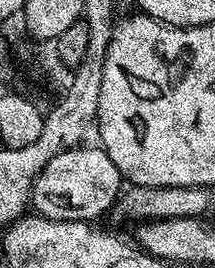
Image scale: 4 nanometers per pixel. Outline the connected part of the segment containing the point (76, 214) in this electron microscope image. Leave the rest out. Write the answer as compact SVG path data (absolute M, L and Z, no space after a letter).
M95 147L95 149L63 149L60 155L56 155L40 171L40 175L34 180L34 190L30 192L32 209L37 216L46 217L48 220L58 221L85 221L89 223L97 222L97 217L102 217L110 208L115 208L120 194L124 189L124 178L122 172L108 159L105 149Z

